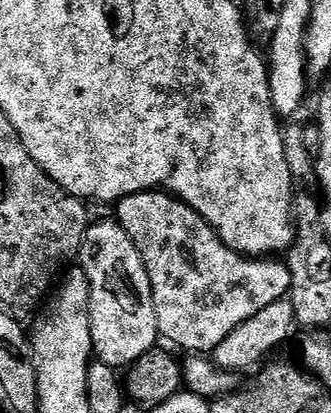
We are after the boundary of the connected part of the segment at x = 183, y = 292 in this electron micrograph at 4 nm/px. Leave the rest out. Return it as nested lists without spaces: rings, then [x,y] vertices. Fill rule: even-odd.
[[[161,189],[143,190],[121,198],[115,203],[114,210],[115,221],[120,223],[130,240],[134,240],[146,264],[154,296],[159,337],[165,343],[173,342],[168,343],[173,347],[181,346],[188,350],[184,352],[204,356],[216,350],[218,344],[222,344],[222,340],[226,340],[226,336],[230,336],[230,332],[238,328],[238,324],[250,320],[250,316],[262,312],[262,308],[267,308],[270,304],[285,301],[292,289],[287,261],[277,260],[272,256],[249,258],[234,252],[216,235],[212,226],[206,224],[206,220],[202,220],[198,212],[194,212],[194,208]]]

